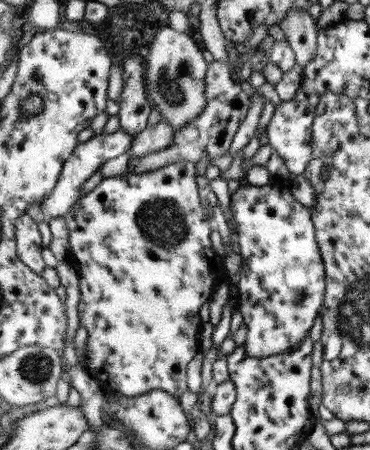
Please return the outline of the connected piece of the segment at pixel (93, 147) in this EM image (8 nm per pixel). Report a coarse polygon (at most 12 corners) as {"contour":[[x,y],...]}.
{"contour":[[121,128],[94,134],[65,163],[59,184],[43,201],[66,216],[83,184],[107,160],[139,142]]}

